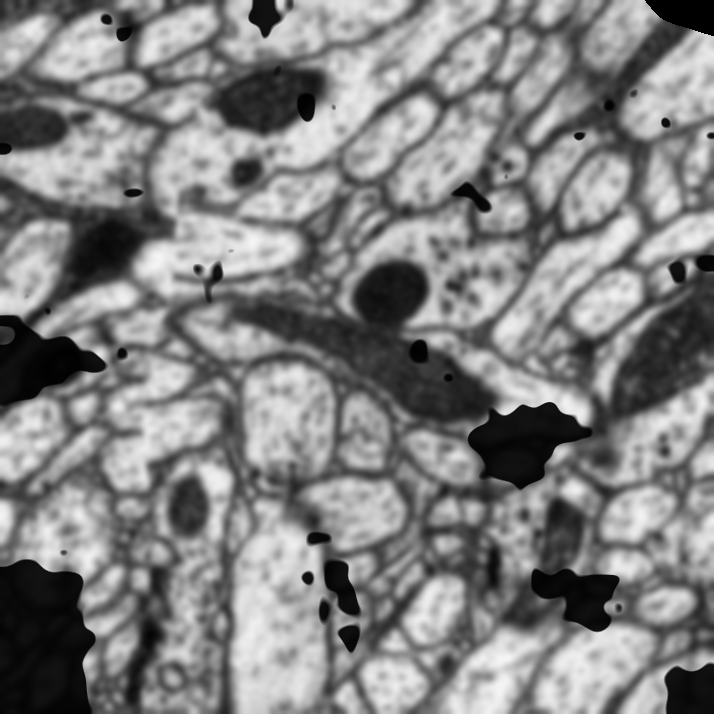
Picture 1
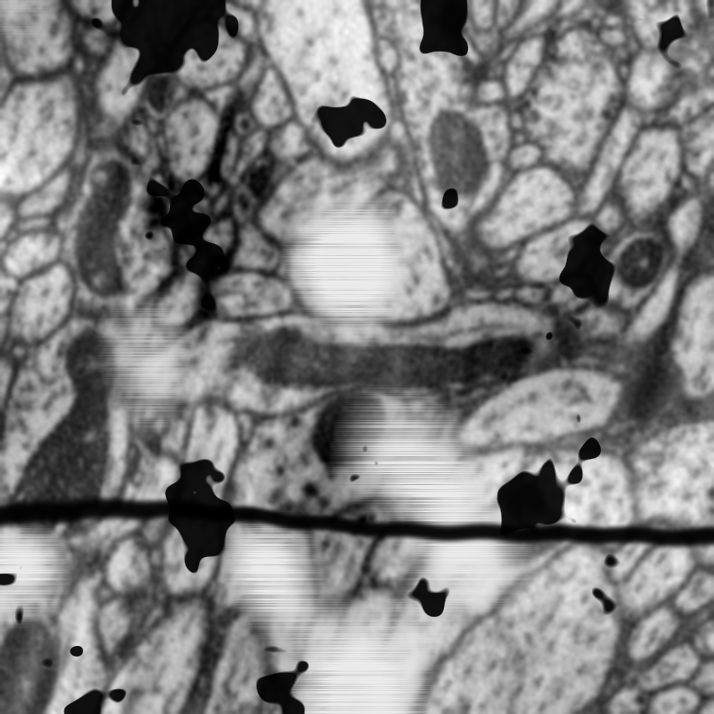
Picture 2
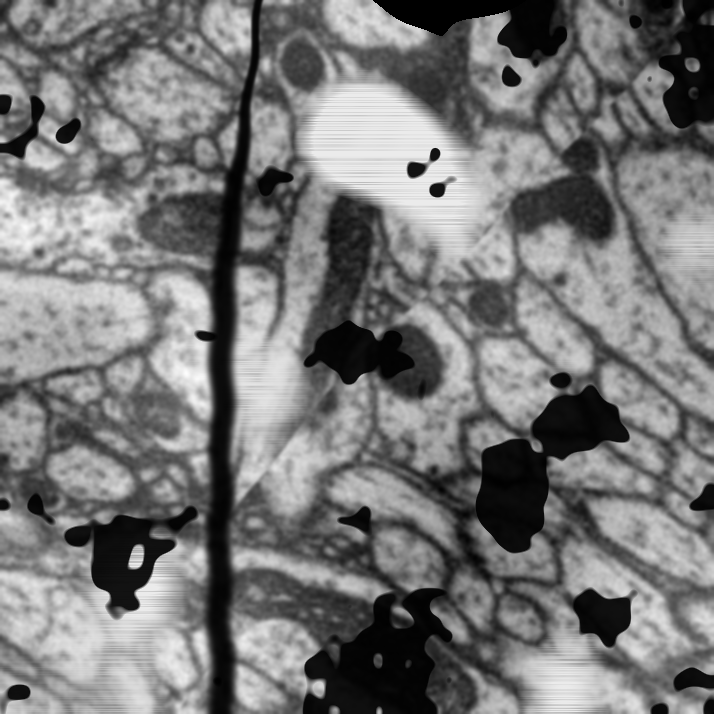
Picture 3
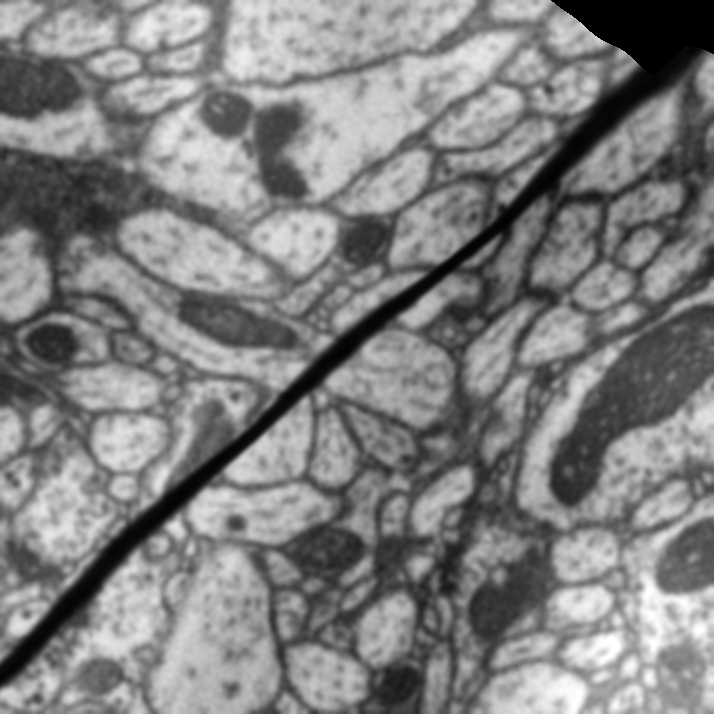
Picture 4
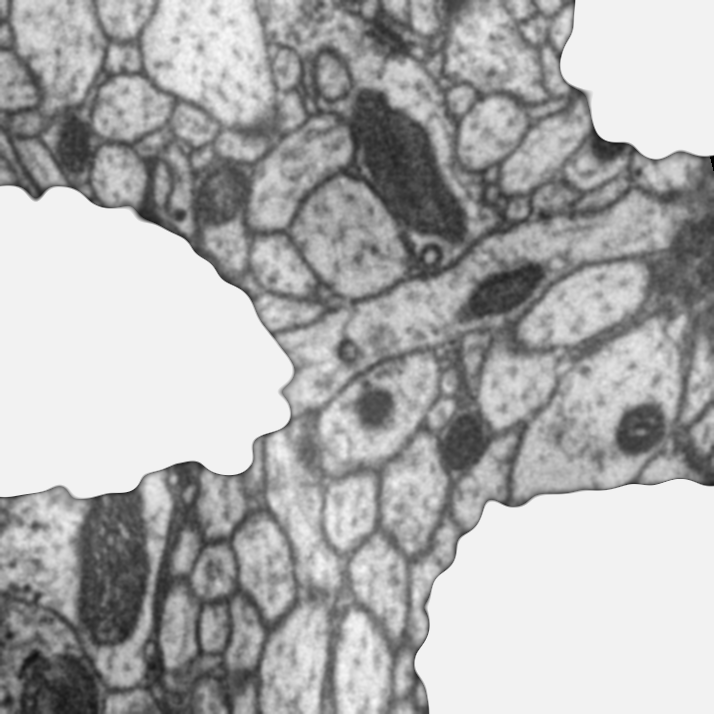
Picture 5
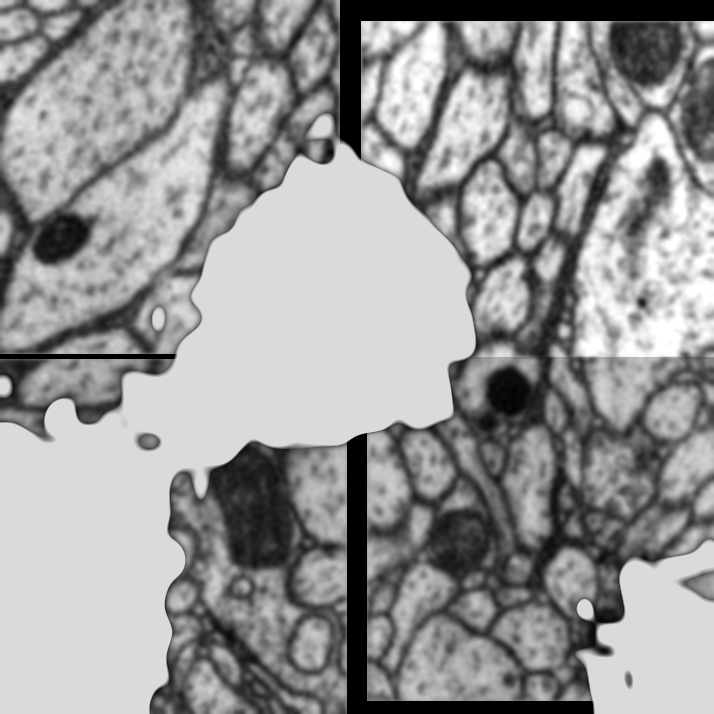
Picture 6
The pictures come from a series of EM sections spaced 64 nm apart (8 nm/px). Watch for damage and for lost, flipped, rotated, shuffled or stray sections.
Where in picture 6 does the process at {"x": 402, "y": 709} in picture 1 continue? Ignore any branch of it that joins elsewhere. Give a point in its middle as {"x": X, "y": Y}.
{"x": 538, "y": 635}

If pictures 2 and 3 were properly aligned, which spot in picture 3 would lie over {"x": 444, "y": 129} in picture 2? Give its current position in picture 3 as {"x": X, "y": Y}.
{"x": 161, "y": 231}

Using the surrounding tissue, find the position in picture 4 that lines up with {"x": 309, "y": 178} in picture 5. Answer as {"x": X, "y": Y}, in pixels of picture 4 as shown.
{"x": 248, "y": 500}

